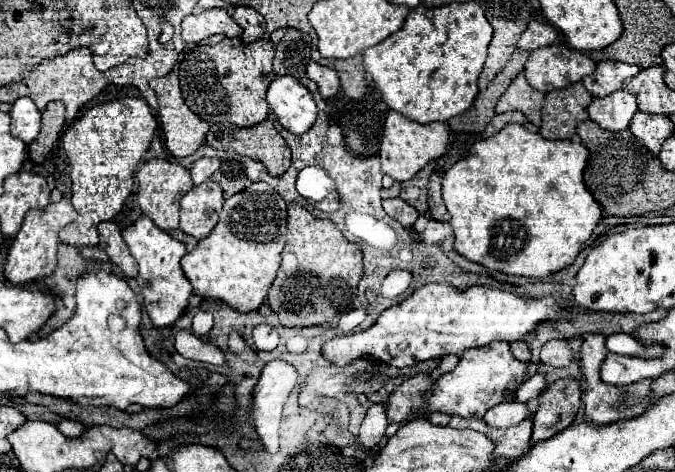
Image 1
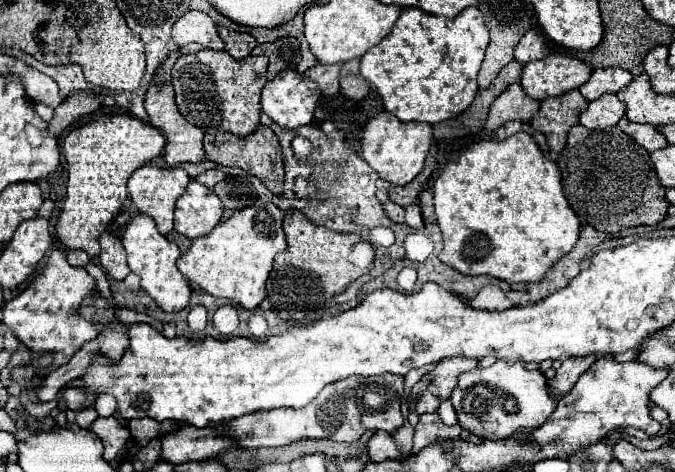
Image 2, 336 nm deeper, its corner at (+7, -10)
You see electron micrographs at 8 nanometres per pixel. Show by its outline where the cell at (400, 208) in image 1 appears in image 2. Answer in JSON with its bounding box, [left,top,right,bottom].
[383,202,405,222]

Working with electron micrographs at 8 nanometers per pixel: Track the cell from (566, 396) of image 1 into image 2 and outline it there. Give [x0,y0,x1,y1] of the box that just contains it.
[549,356,597,394]

